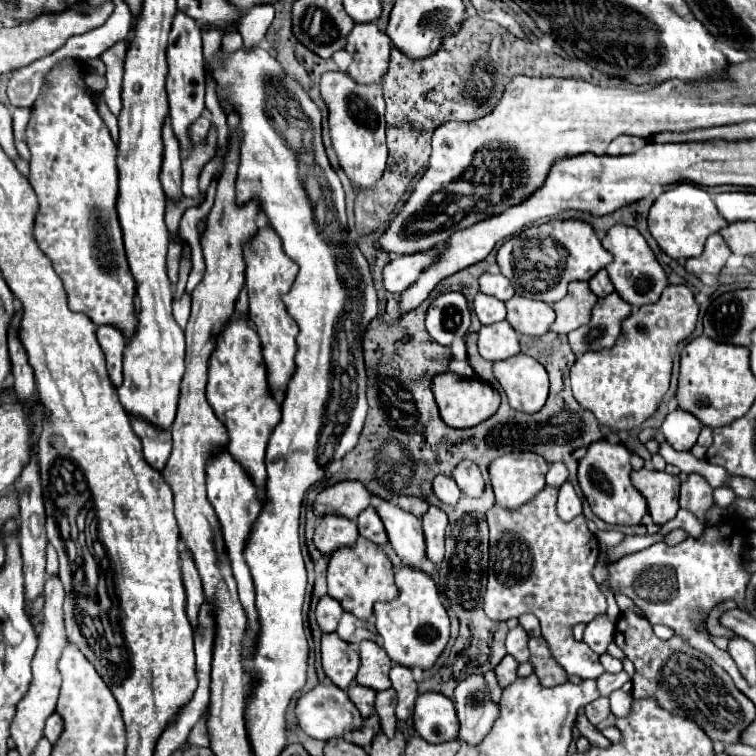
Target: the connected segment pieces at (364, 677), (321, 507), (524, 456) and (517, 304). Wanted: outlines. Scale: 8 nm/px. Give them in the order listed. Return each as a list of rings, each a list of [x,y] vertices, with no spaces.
[[[363,640],[361,648],[359,648],[359,656],[361,656],[361,668],[359,668],[355,680],[361,686],[373,688],[377,692],[391,688],[391,682],[389,682],[391,660],[385,654],[385,650],[379,644],[375,644],[373,640]]]
[[[339,482],[325,488],[313,502],[313,512],[317,518],[339,514],[349,520],[357,520],[359,512],[371,504],[371,492],[361,482]]]
[[[511,452],[489,464],[491,486],[501,508],[521,508],[529,504],[541,488],[549,464],[533,452]]]
[[[515,294],[511,300],[505,302],[505,306],[507,320],[519,334],[541,336],[549,332],[551,324],[555,322],[555,310],[545,302],[537,302]]]

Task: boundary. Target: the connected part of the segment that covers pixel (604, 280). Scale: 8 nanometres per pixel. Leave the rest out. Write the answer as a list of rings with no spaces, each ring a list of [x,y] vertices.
[[[599,270],[599,272],[589,280],[589,286],[591,286],[591,290],[593,290],[599,298],[603,298],[603,296],[607,296],[607,294],[613,292],[613,282],[611,282],[607,270]]]

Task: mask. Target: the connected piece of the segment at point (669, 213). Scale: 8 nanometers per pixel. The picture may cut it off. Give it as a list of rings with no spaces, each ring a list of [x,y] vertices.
[[[681,182],[665,190],[649,208],[647,220],[649,220],[649,230],[653,238],[657,240],[659,248],[675,260],[681,260],[681,258],[687,260],[687,258],[701,256],[705,240],[729,224],[725,222],[725,218],[721,218],[709,194],[701,186],[691,184],[691,182]]]

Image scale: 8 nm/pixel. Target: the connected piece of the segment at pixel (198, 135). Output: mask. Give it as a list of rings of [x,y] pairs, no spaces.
[[[201,116],[201,118],[191,126],[193,142],[195,142],[195,144],[205,144],[205,138],[207,138],[209,128],[211,128],[211,120],[209,120],[207,116]]]

